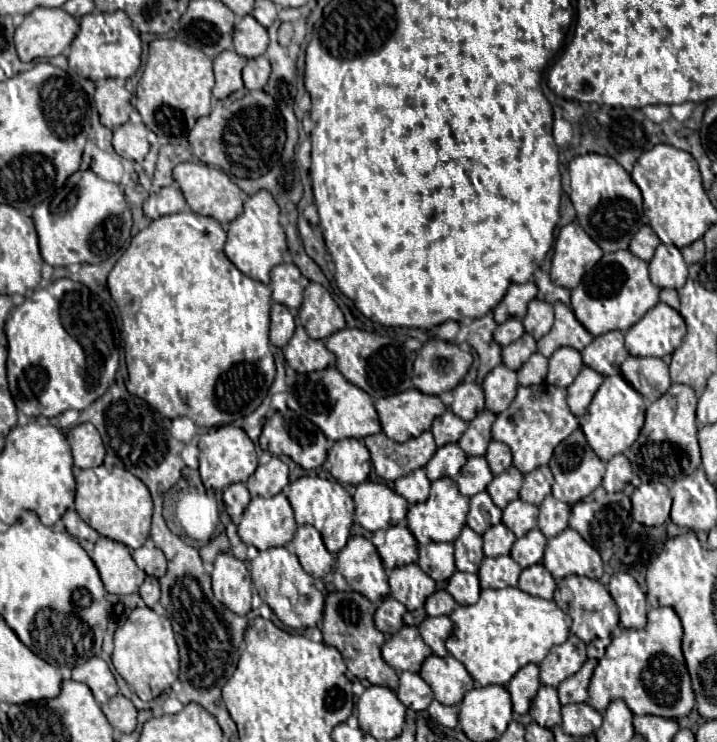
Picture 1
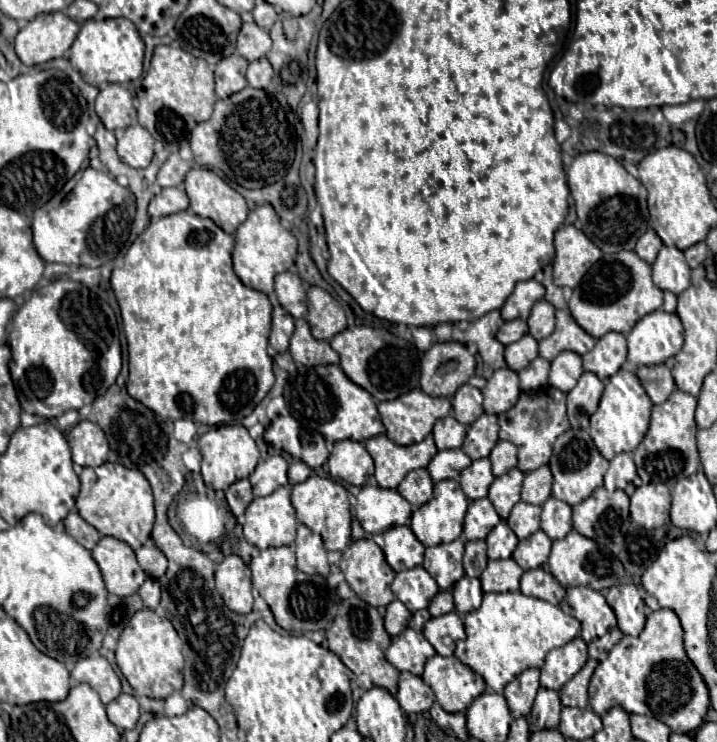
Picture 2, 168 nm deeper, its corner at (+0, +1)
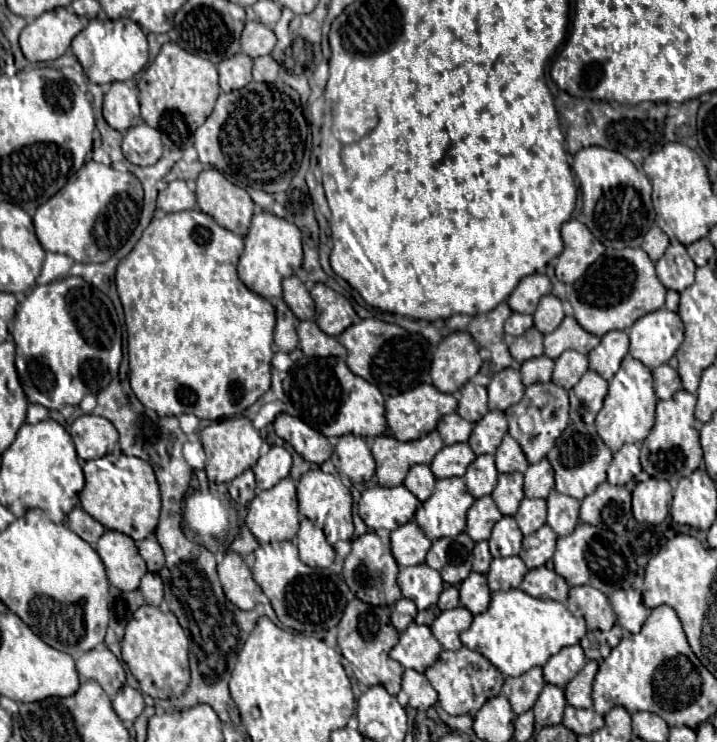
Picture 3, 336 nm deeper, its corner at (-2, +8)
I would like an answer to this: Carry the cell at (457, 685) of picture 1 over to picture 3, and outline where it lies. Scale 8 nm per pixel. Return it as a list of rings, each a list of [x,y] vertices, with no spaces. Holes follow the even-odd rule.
[[[461,647],[459,651],[443,651],[435,665],[425,671],[433,689],[439,693],[439,705],[449,715],[475,715],[485,701],[497,697],[503,689],[503,673],[485,659],[479,651],[471,651],[469,647]]]

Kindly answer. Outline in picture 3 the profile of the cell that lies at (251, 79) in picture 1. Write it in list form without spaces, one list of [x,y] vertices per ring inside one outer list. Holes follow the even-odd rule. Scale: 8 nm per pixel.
[[[265,55],[265,57],[257,57],[253,61],[253,79],[255,81],[263,81],[263,83],[273,83],[277,79],[277,71],[279,65],[273,57]]]

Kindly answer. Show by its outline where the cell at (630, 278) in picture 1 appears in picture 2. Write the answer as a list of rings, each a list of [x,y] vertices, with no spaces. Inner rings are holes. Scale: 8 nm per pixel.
[[[617,252],[603,256],[591,266],[591,272],[583,276],[581,284],[573,290],[569,300],[569,310],[575,322],[591,336],[601,338],[607,332],[627,334],[637,320],[645,314],[659,310],[663,304],[663,290],[659,290],[651,280],[651,266],[639,260],[635,252]]]

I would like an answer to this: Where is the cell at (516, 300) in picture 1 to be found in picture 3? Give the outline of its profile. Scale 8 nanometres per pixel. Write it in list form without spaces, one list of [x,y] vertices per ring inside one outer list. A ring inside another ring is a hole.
[[[529,275],[519,281],[515,291],[509,295],[509,307],[515,313],[533,313],[543,295],[551,293],[551,281],[547,275]]]

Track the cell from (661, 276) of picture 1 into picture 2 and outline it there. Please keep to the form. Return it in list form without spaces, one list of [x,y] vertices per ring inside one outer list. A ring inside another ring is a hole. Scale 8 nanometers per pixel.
[[[663,246],[653,262],[653,282],[661,290],[669,290],[673,294],[689,288],[689,272],[691,268],[685,262],[685,256],[675,246]]]

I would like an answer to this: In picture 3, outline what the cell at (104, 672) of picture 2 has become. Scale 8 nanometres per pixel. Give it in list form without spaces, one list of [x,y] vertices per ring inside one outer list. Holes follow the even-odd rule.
[[[105,645],[83,653],[77,661],[77,671],[87,679],[97,681],[109,697],[115,697],[117,691],[125,685],[123,665]]]

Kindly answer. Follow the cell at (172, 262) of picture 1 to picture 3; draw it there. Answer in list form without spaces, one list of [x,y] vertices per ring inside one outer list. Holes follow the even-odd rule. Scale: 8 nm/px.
[[[191,209],[191,211],[179,211],[179,213],[167,213],[161,219],[153,219],[151,225],[145,229],[145,233],[141,235],[139,243],[135,245],[135,249],[117,265],[117,291],[125,309],[125,325],[127,327],[127,339],[129,339],[129,381],[131,381],[131,389],[137,395],[137,399],[147,407],[153,409],[157,415],[175,415],[179,417],[181,429],[185,433],[195,433],[199,429],[199,419],[223,419],[223,417],[231,417],[231,415],[241,415],[247,407],[251,407],[269,387],[271,387],[271,345],[273,345],[273,329],[275,329],[275,309],[273,305],[255,295],[253,291],[249,291],[237,277],[237,261],[243,253],[243,239],[227,229],[223,229],[221,225],[217,225],[213,221],[211,215],[199,211],[199,209]]]

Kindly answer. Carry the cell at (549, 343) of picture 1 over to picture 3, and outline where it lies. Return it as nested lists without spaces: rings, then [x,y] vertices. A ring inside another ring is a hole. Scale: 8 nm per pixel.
[[[565,317],[563,323],[545,335],[545,355],[549,359],[557,359],[563,351],[573,349],[581,355],[587,355],[591,349],[595,349],[601,343],[599,337],[587,333],[575,317]]]

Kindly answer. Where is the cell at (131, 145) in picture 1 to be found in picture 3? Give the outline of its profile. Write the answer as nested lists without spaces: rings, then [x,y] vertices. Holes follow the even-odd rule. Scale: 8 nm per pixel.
[[[149,125],[131,127],[123,135],[123,155],[133,165],[155,165],[161,159],[163,143],[157,129]]]

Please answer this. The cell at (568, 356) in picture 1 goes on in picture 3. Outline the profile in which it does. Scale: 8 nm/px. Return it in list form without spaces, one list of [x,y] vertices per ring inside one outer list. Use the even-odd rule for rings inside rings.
[[[565,351],[559,359],[555,359],[553,383],[561,385],[563,389],[571,389],[577,385],[581,375],[589,369],[589,361],[585,355],[577,351]]]

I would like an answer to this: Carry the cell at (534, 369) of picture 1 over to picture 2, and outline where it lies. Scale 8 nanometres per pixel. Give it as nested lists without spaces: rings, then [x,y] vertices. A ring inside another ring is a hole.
[[[537,356],[527,368],[519,372],[521,390],[535,390],[535,388],[547,386],[547,376],[549,376],[549,362]]]

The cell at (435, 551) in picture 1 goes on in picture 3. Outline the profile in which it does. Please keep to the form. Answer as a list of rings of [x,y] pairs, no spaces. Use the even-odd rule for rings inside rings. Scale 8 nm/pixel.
[[[467,533],[433,541],[427,553],[427,565],[437,569],[445,583],[459,585],[471,573],[473,539]]]

